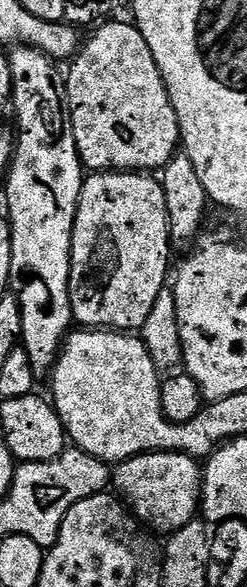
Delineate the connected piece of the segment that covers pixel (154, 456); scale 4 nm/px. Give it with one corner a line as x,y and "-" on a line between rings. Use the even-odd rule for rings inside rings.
172,450
141,452
114,465
113,484
114,480
114,491
144,525
155,523
173,534
196,519
201,504
201,464
194,456

